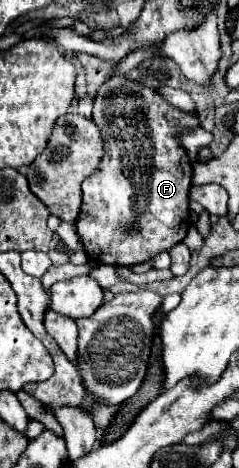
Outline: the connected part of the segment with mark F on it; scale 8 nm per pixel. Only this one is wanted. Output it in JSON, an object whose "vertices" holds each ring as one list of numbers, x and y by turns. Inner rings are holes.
{"vertices":[[115,76,107,80,97,92,93,122,101,130,105,154,93,176,87,176,87,180,83,180,83,204,75,224,77,234,93,260,115,266,133,266,147,262,155,254,171,250,175,244,179,244,189,230,191,212,187,194,191,186,191,162,187,158,187,152,179,146,175,134,183,128,199,126,199,114,179,110,177,106,163,100,157,90,147,88,129,76],[131,222,139,224,137,234,127,234,121,230,123,224]]}

